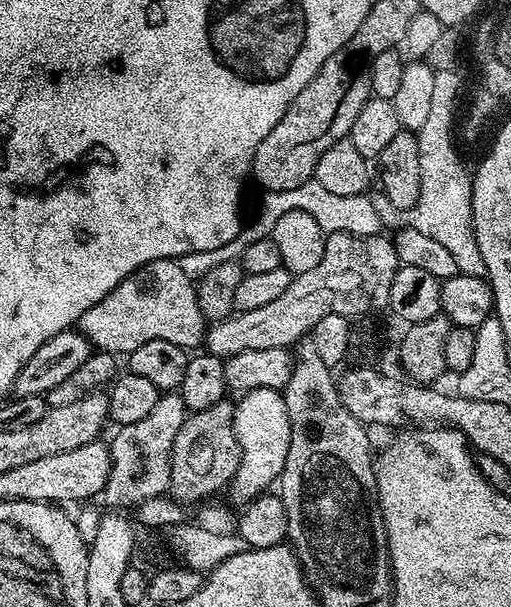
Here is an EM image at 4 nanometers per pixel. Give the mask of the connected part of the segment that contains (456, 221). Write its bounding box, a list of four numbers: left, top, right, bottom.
[409,138,486,276]

